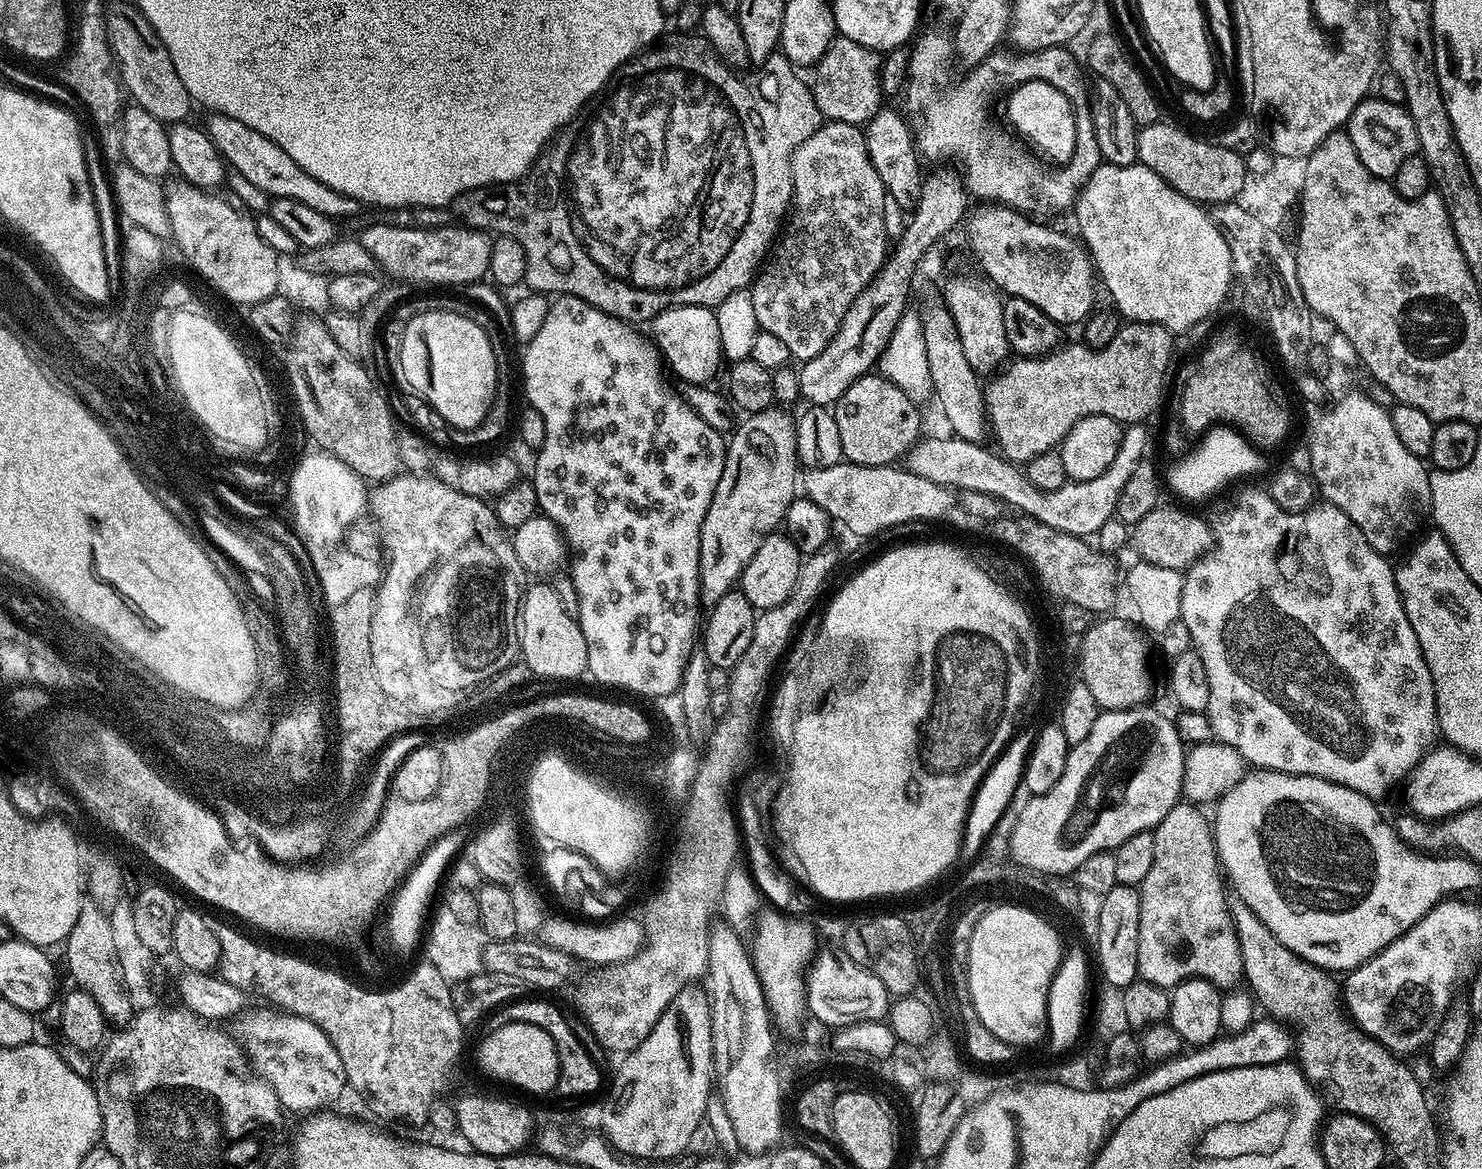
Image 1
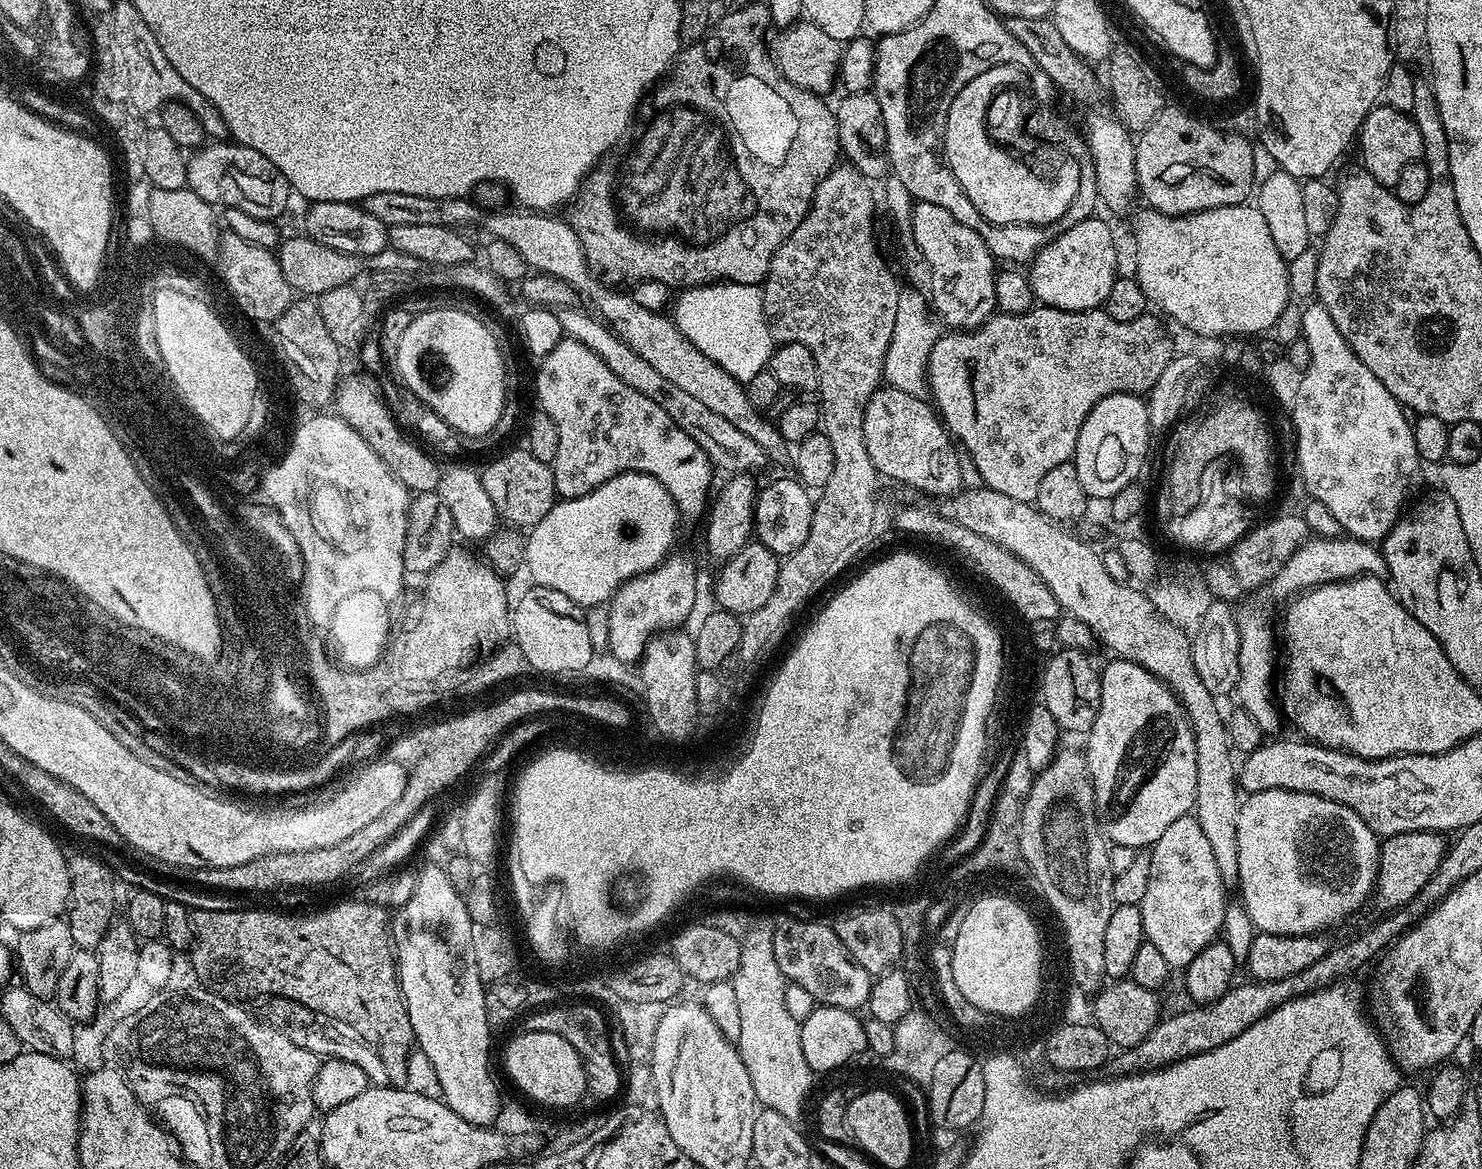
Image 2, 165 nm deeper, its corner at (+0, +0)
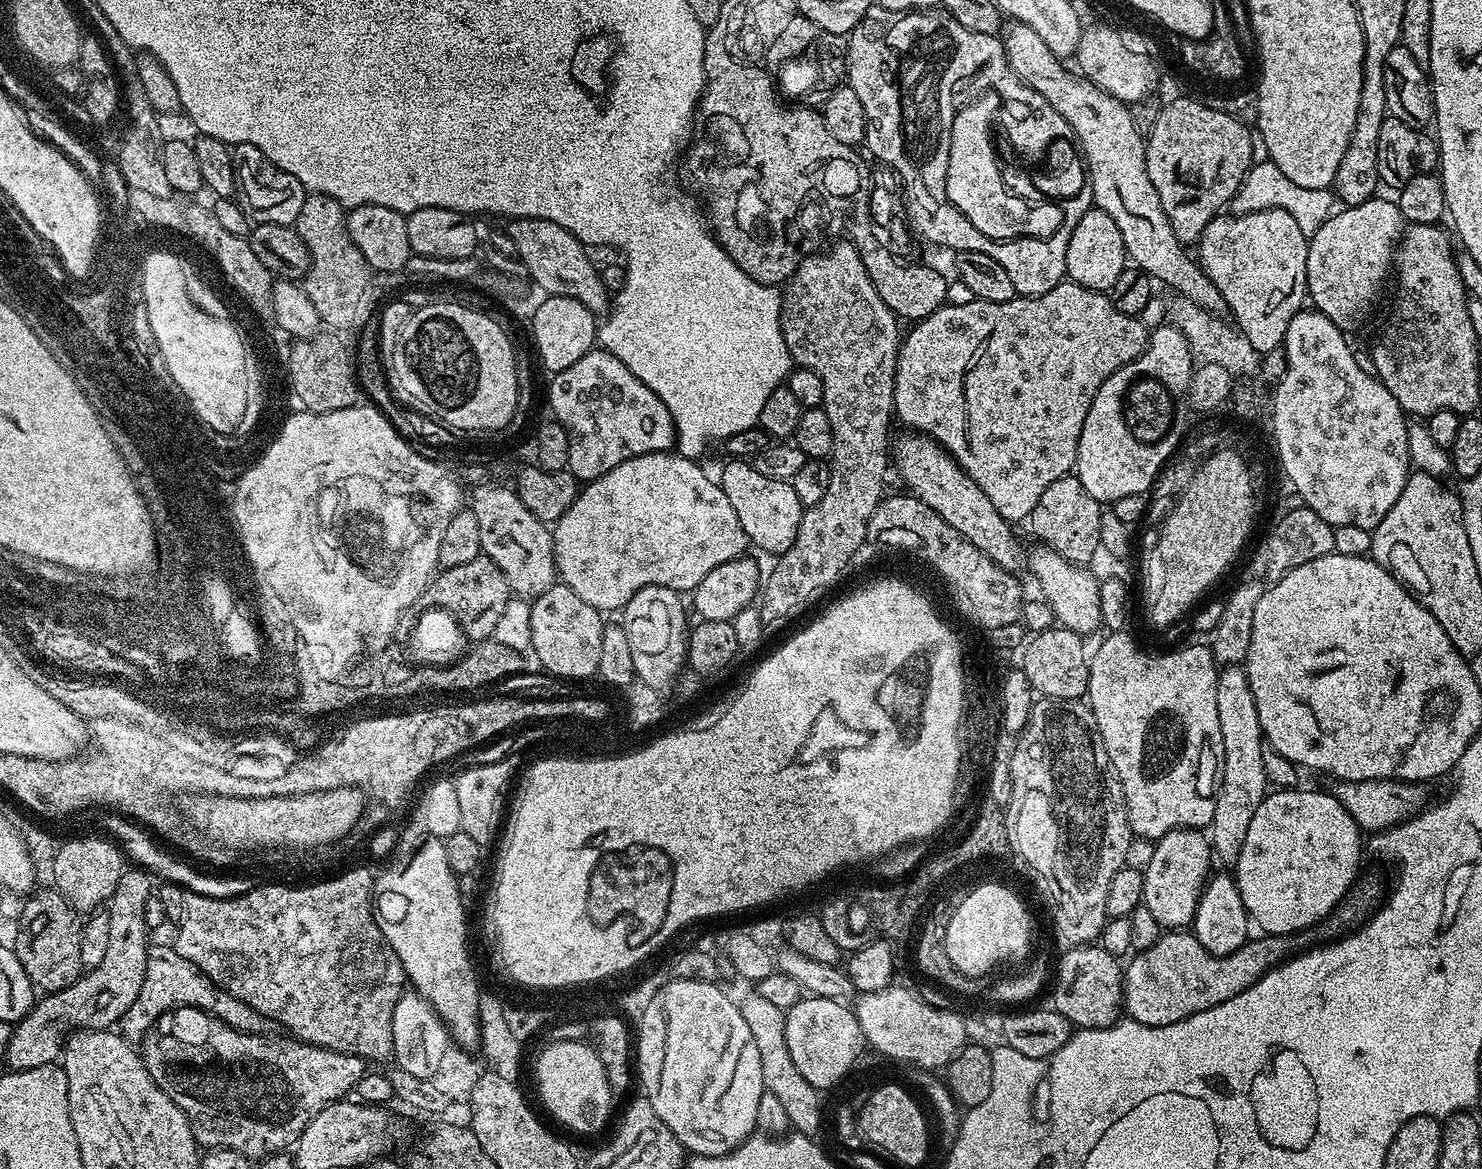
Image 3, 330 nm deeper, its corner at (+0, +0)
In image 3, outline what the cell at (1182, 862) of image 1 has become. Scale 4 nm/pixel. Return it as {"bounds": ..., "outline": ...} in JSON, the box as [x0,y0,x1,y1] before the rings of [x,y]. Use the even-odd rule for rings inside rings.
{"bounds":[1143,828,1214,930],"outline":[[[1175,828],[1154,843],[1150,866],[1144,868],[1143,907],[1158,918],[1161,929],[1184,930],[1195,921],[1200,895],[1213,871],[1214,853],[1209,837],[1195,828]]]}

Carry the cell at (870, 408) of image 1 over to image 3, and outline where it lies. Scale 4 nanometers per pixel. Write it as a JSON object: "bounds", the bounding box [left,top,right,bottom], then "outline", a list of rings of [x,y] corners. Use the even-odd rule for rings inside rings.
{"bounds":[890,431,1022,574],"outline":[[[901,431],[901,436],[891,441],[890,456],[894,468],[900,471],[902,479],[908,483],[907,491],[917,496],[930,510],[934,510],[949,524],[958,530],[986,558],[990,558],[1006,571],[1016,574],[1022,568],[1022,552],[1020,556],[1020,540],[1016,537],[1013,525],[998,510],[994,510],[994,502],[982,494],[980,487],[960,469],[960,463],[935,440],[924,436],[921,432]]]}

